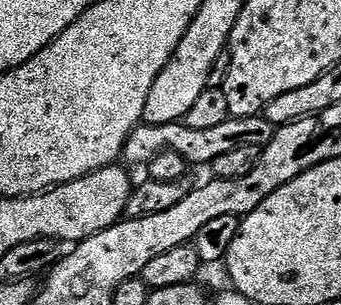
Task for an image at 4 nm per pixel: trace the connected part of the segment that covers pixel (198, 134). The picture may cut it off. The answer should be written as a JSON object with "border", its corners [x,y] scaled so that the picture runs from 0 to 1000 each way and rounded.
{"border":[[[777,374],[704,384],[701,390],[672,387],[651,410],[625,413],[622,423],[563,423],[534,397],[493,410],[446,410],[419,400],[375,449],[358,492],[358,521],[372,538],[434,541],[446,528],[446,515],[457,515],[472,495],[501,495],[528,502],[528,515],[540,515],[548,538],[610,541],[622,528],[633,528],[633,515],[648,515],[654,502],[672,502],[680,489],[707,489],[727,475],[783,482],[798,462],[806,426],[806,407],[780,393]]]}

